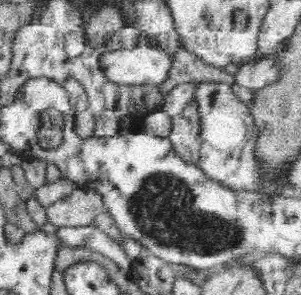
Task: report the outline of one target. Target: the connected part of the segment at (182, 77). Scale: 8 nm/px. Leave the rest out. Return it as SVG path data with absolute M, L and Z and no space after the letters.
M182 47L172 63L172 71L168 81L158 85L159 95L164 99L174 87L182 83L225 83L232 87L236 85L236 76L228 74L224 68L214 67L204 63L194 54L188 53Z

